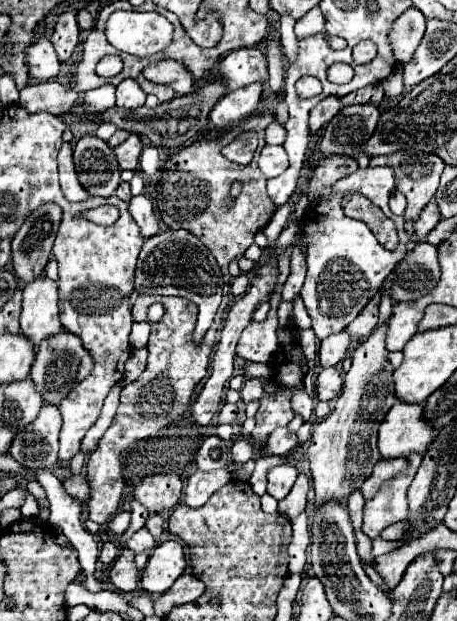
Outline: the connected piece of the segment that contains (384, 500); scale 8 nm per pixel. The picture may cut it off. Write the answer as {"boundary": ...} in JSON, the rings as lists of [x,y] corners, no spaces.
{"boundary":[[[410,454],[406,456],[406,460],[410,462],[410,466],[402,474],[396,474],[396,478],[384,482],[376,496],[364,504],[362,530],[370,536],[370,540],[380,538],[380,532],[384,528],[408,518],[406,490],[418,472],[422,454]]]}

